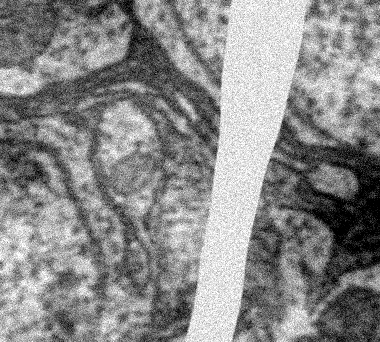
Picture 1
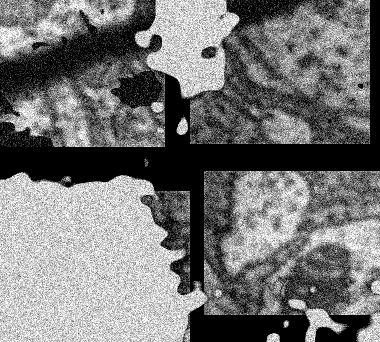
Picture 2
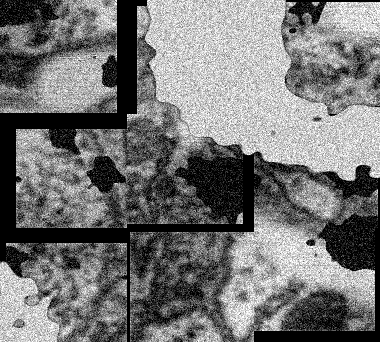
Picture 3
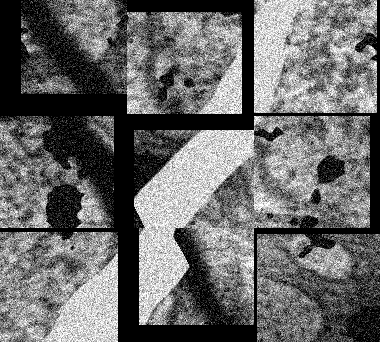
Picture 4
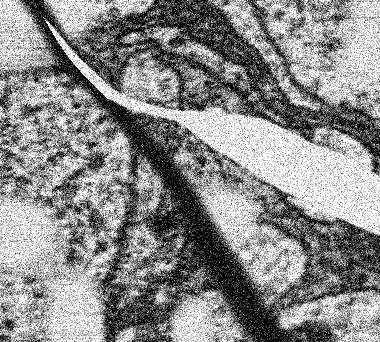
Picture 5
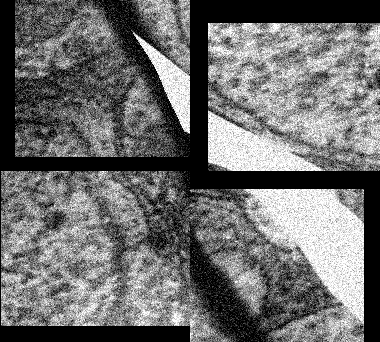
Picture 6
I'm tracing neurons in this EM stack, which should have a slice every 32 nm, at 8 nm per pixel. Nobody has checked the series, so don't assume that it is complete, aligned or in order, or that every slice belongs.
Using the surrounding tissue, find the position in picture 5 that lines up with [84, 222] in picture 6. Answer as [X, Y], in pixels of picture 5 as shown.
[116, 172]

